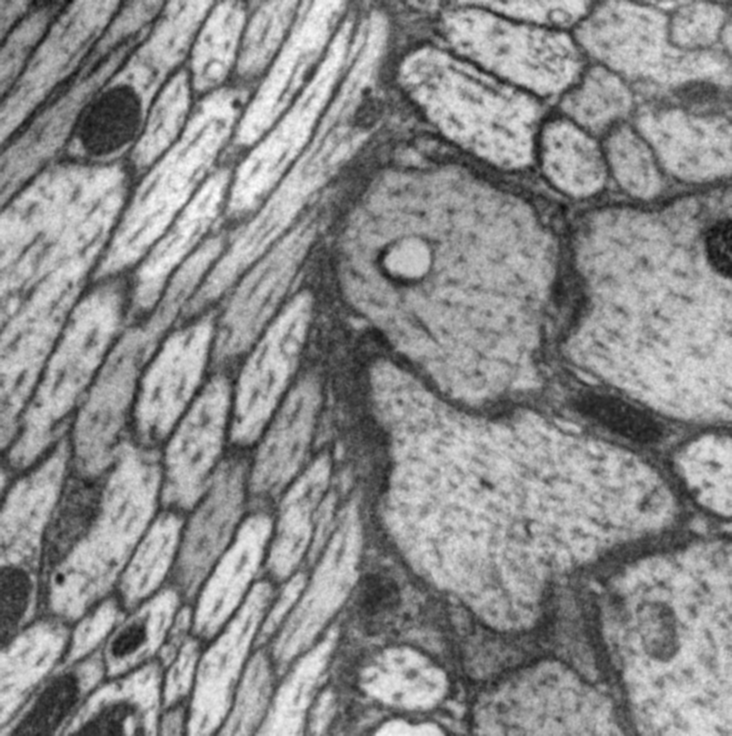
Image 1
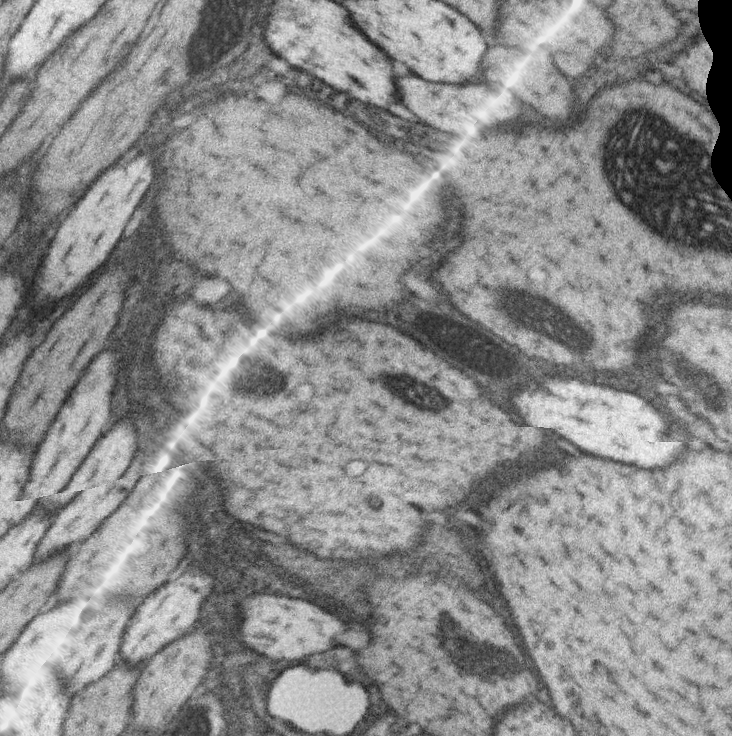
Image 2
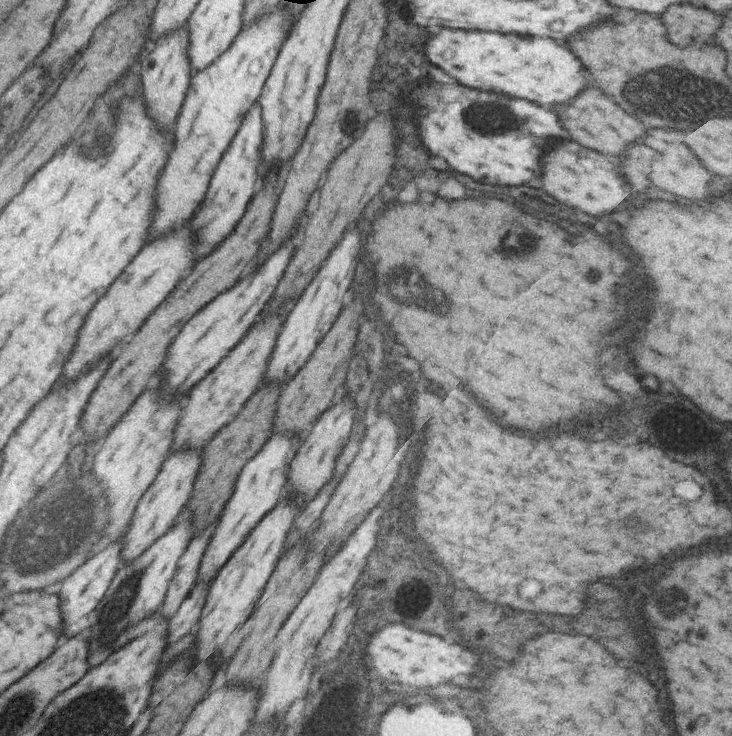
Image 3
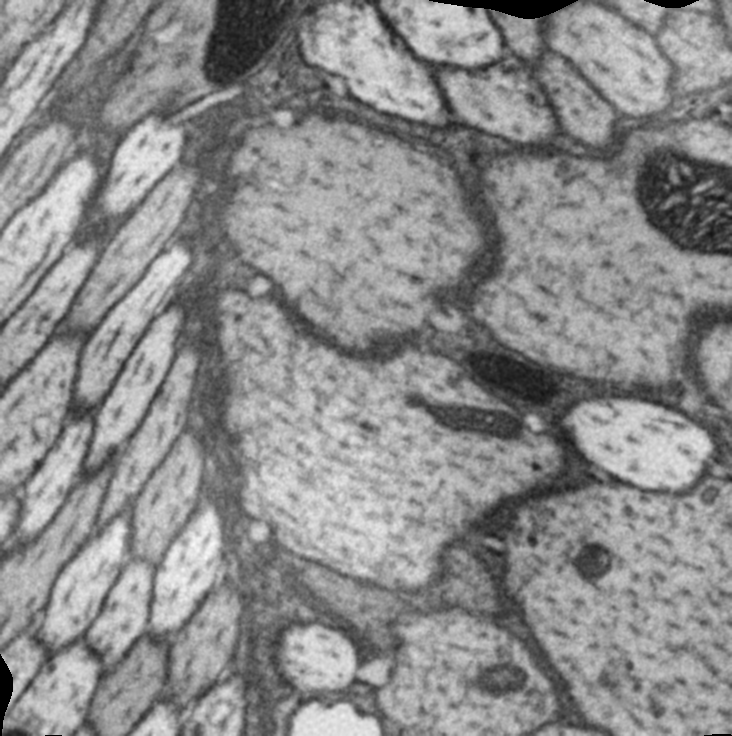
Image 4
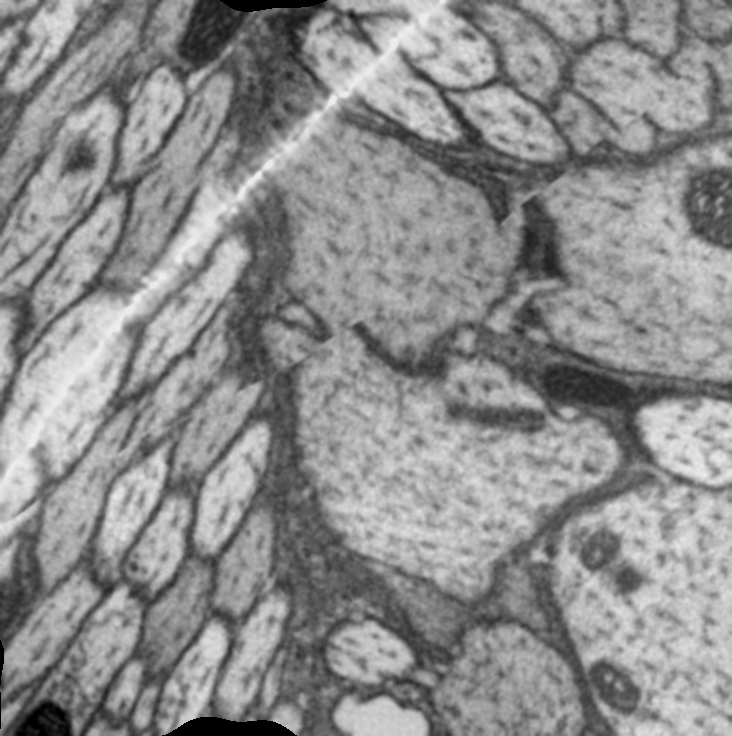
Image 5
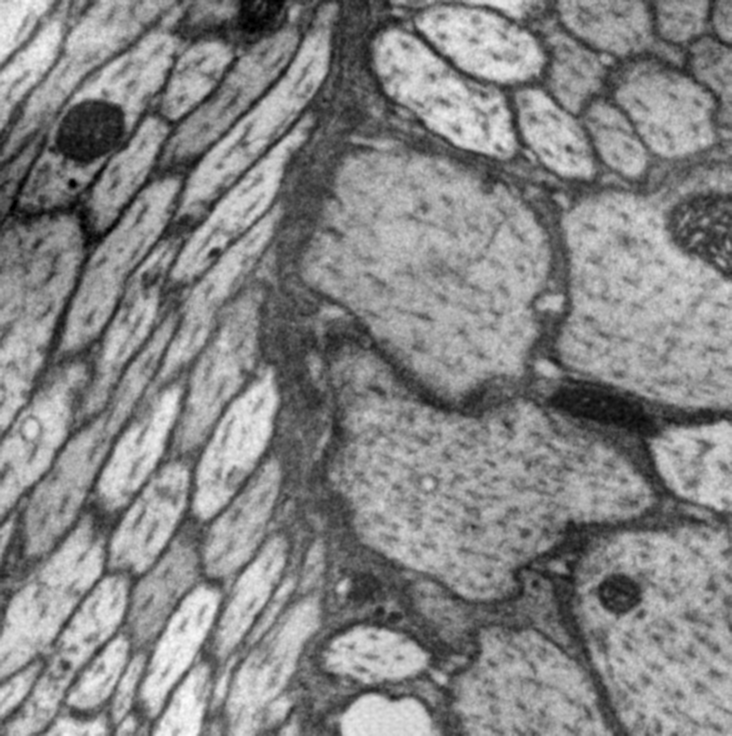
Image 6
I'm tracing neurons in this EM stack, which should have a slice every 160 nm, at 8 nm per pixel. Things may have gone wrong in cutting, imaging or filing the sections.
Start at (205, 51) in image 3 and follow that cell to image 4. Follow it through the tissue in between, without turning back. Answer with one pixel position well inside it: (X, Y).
(147, 153)

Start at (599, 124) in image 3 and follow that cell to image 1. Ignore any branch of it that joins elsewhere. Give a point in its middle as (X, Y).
(602, 100)

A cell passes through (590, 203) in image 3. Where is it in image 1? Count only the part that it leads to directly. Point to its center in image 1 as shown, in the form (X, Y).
(573, 160)

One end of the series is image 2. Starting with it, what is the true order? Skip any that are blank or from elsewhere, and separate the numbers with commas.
2, 4, 5, 6, 1, 3

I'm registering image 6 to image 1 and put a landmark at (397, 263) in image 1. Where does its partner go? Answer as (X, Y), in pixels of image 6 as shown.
(423, 268)

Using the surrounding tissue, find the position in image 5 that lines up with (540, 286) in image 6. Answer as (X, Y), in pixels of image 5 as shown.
(552, 265)

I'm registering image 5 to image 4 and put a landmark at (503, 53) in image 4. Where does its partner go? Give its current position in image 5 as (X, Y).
(484, 67)

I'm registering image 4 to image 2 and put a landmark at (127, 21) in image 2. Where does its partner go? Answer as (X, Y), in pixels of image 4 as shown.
(147, 14)

